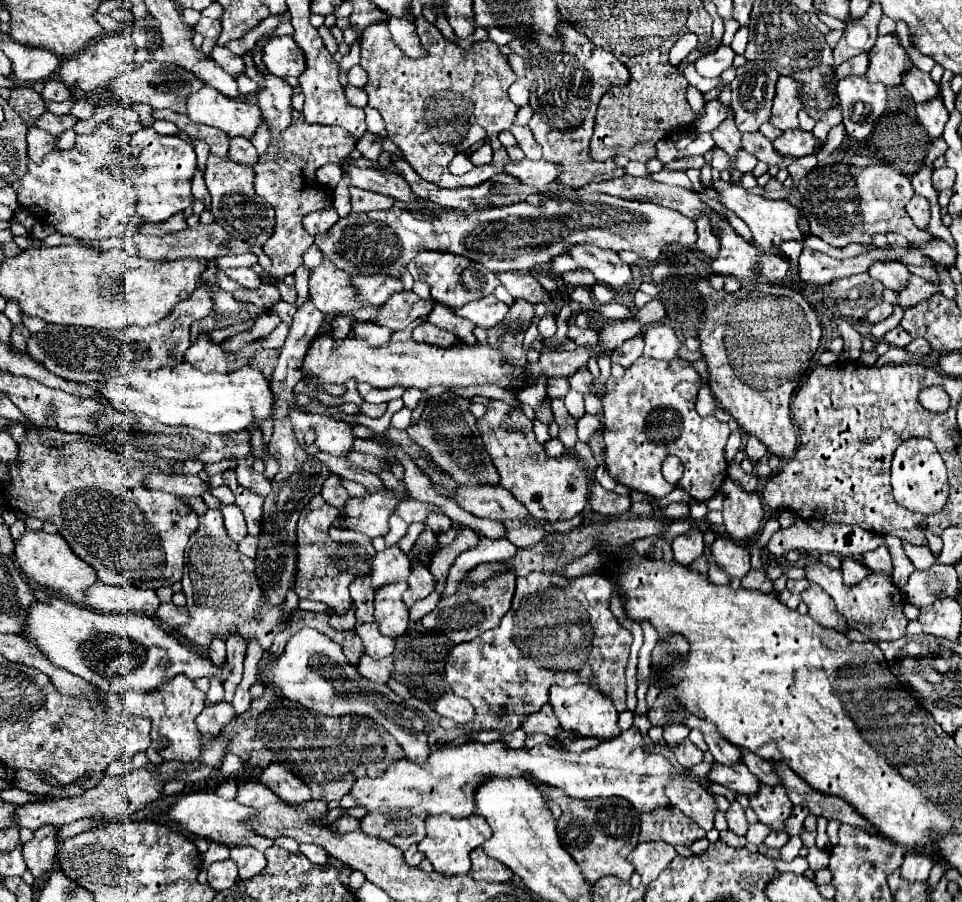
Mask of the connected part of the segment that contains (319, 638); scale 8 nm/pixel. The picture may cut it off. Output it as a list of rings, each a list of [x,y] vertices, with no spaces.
[[[303,628],[301,632],[293,634],[281,658],[273,658],[263,664],[259,678],[261,680],[269,678],[273,688],[279,688],[285,698],[299,702],[317,714],[325,716],[359,714],[373,718],[375,722],[385,726],[389,734],[395,736],[395,740],[403,746],[405,756],[409,760],[423,764],[429,756],[427,734],[439,722],[437,712],[417,698],[401,700],[389,686],[383,684],[375,686],[375,682],[369,682],[363,676],[359,676],[357,668],[353,670],[353,666],[347,662],[341,648],[337,646],[337,642],[329,640],[315,628]]]

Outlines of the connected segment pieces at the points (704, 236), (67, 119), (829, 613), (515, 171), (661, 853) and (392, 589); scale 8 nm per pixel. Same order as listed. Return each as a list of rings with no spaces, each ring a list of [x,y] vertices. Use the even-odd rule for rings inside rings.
[[[701,216],[695,220],[697,224],[697,234],[699,234],[699,240],[697,240],[697,250],[703,254],[703,256],[717,256],[719,254],[719,238],[711,232],[711,224],[709,224],[709,218]]]
[[[45,112],[43,116],[39,116],[35,120],[37,128],[43,128],[47,132],[53,132],[55,136],[61,136],[67,128],[73,128],[77,122],[77,118],[73,118],[71,114],[63,114],[63,116],[55,116],[51,112]]]
[[[811,584],[809,590],[805,590],[803,594],[803,602],[809,606],[809,616],[813,616],[813,620],[817,620],[817,624],[821,624],[823,628],[833,628],[841,634],[845,634],[849,630],[849,624],[845,620],[845,616],[837,616],[837,608],[831,600],[829,594],[825,594],[819,586]]]
[[[521,160],[521,162],[509,162],[505,166],[507,174],[513,174],[513,178],[521,180],[523,184],[539,190],[543,186],[547,186],[549,182],[553,182],[557,178],[559,166],[557,164],[549,164],[547,160]]]
[[[645,842],[639,844],[631,854],[629,854],[629,862],[635,866],[635,870],[641,874],[643,884],[647,886],[649,882],[653,882],[663,868],[677,856],[675,848],[669,844],[661,844],[661,842]]]
[[[405,582],[387,584],[375,592],[375,620],[379,632],[389,638],[399,638],[407,630],[409,608],[403,604],[401,596],[407,590]]]

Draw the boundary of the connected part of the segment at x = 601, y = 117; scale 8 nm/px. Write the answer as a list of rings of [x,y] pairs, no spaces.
[[[665,44],[665,48],[649,48],[649,52],[637,52],[637,56],[625,56],[625,66],[629,66],[629,84],[625,88],[619,88],[617,94],[605,94],[599,102],[597,120],[595,120],[595,134],[591,142],[591,156],[595,160],[607,160],[613,156],[627,156],[629,160],[637,162],[649,162],[655,156],[655,144],[673,134],[675,130],[691,126],[699,116],[693,114],[685,90],[689,82],[683,76],[683,70],[679,66],[669,64],[669,50],[673,44]]]

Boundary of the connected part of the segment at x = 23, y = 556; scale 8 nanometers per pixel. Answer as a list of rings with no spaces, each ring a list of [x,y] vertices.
[[[25,530],[25,534],[15,542],[15,560],[29,580],[33,580],[37,586],[61,594],[73,604],[83,604],[85,588],[97,582],[93,568],[85,564],[59,534],[47,534],[43,530]]]

